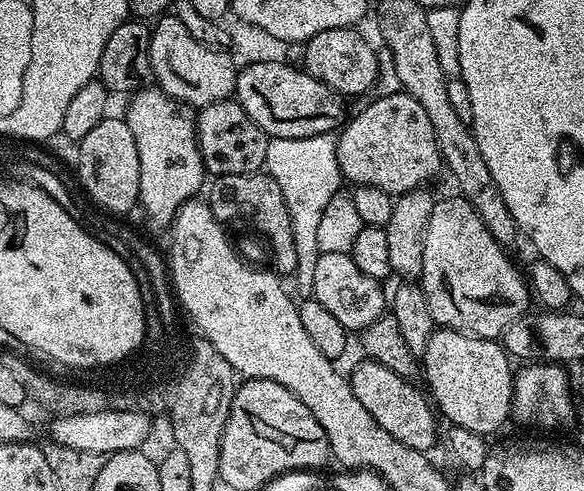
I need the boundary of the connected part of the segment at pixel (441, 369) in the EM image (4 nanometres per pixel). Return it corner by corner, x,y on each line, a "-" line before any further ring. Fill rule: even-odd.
448,328
434,329
423,344
423,378
425,374
428,393
440,417
459,428
492,436
505,420
510,419
513,403
515,370
509,367
511,359
504,345
491,338
479,338
463,330

